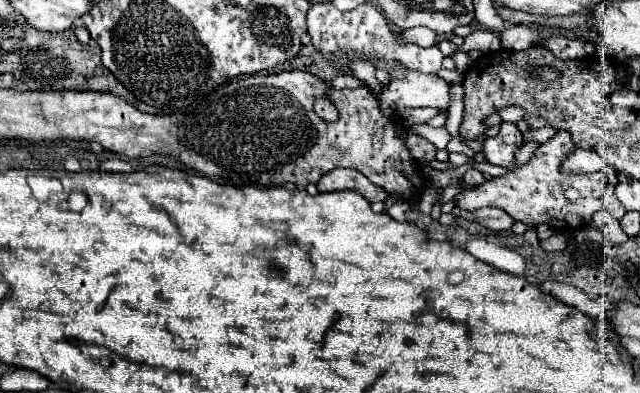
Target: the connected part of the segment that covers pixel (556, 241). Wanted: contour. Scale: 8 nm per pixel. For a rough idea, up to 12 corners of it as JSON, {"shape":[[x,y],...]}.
{"shape":[[561,233],[541,241],[545,251],[563,251],[567,239]]}

